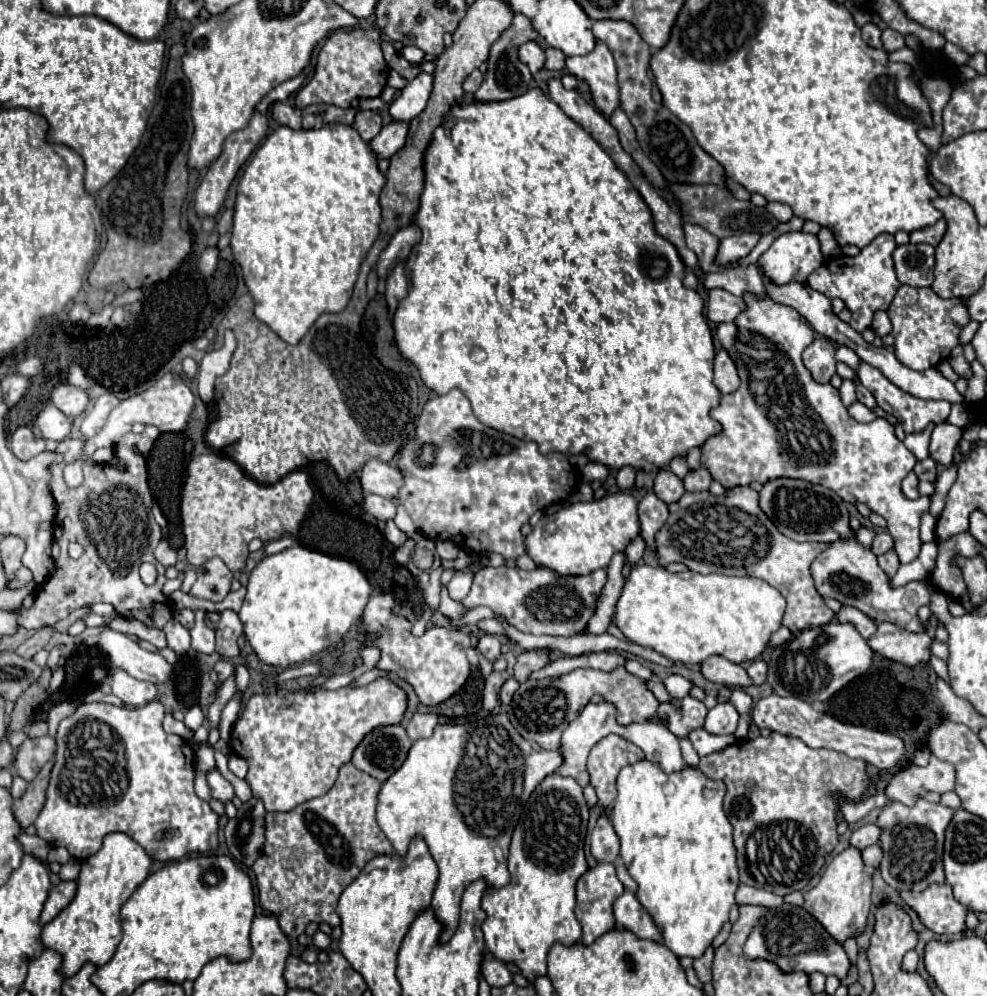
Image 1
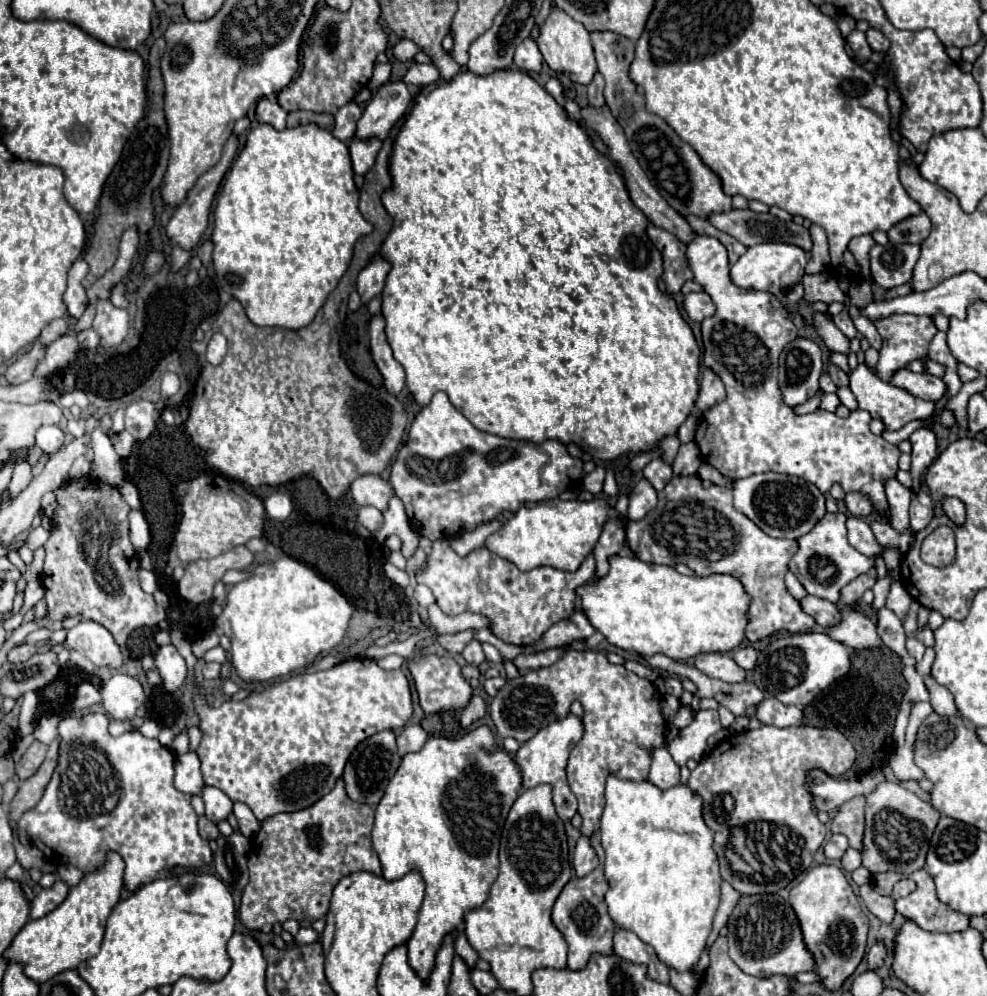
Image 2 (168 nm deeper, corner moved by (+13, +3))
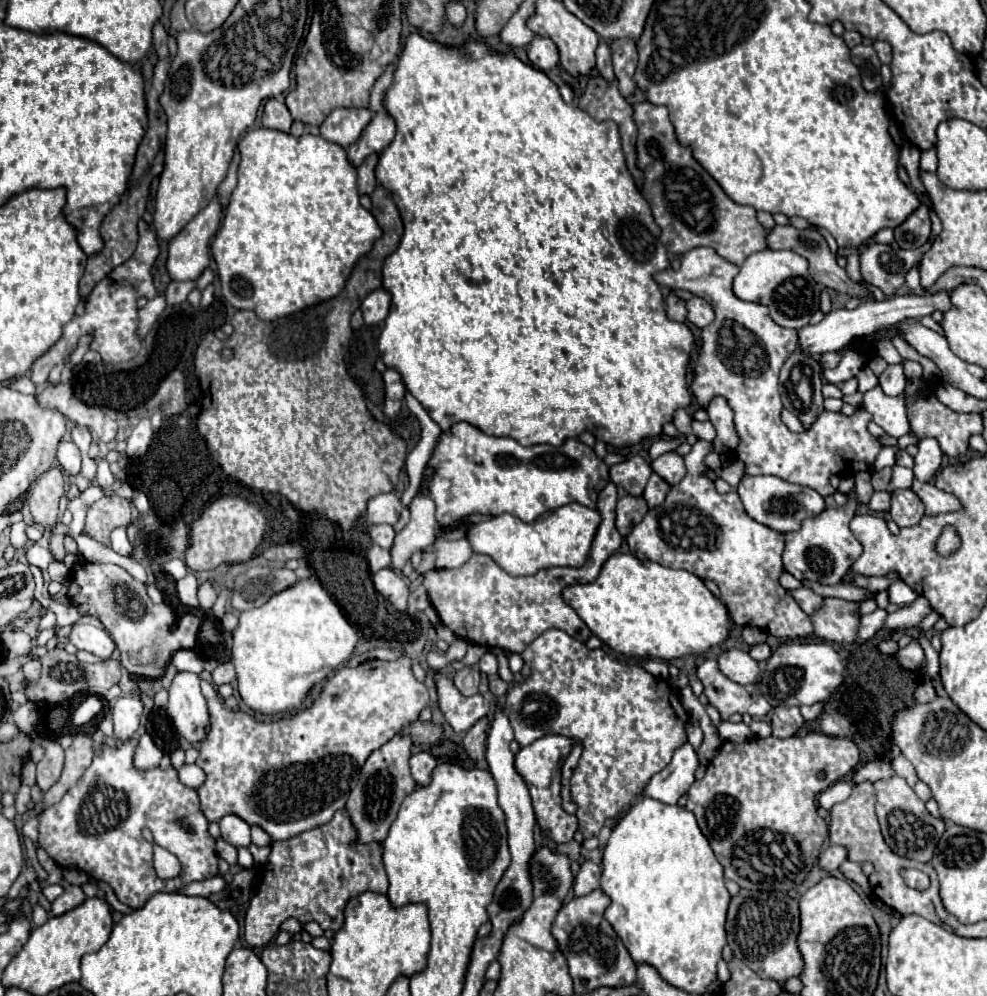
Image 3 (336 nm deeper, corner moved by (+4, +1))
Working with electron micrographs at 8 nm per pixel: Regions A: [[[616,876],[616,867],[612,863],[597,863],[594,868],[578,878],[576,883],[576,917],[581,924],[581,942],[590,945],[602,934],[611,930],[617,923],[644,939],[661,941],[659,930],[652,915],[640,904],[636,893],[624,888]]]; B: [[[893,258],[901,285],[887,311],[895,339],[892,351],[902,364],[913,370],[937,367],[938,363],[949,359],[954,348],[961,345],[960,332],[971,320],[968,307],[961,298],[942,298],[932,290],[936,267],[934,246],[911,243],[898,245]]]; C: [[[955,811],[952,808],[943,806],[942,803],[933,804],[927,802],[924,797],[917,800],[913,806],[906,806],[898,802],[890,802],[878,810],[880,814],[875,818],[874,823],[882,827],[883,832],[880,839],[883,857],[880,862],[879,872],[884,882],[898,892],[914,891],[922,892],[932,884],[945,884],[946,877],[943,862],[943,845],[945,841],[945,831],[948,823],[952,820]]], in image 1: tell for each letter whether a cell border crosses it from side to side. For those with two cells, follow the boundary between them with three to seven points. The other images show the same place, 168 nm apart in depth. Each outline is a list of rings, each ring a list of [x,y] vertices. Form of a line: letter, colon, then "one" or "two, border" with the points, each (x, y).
A: two, border (624, 888), (612, 905), (615, 922)
B: two, border (901, 285), (916, 286), (930, 287)
C: one

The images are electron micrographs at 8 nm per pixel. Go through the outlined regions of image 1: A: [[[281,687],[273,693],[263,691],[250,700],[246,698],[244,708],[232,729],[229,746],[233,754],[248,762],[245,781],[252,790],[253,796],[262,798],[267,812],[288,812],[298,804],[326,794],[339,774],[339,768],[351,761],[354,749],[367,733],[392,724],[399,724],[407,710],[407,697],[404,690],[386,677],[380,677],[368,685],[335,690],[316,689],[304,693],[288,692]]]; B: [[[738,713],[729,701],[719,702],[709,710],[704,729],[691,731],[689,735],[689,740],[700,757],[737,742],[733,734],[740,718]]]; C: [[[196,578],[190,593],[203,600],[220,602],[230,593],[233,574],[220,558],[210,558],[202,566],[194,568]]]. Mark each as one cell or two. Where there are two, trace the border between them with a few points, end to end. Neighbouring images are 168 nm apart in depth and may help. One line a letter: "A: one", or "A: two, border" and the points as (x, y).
A: one
B: two, border (702, 729), (709, 733), (732, 735)
C: one

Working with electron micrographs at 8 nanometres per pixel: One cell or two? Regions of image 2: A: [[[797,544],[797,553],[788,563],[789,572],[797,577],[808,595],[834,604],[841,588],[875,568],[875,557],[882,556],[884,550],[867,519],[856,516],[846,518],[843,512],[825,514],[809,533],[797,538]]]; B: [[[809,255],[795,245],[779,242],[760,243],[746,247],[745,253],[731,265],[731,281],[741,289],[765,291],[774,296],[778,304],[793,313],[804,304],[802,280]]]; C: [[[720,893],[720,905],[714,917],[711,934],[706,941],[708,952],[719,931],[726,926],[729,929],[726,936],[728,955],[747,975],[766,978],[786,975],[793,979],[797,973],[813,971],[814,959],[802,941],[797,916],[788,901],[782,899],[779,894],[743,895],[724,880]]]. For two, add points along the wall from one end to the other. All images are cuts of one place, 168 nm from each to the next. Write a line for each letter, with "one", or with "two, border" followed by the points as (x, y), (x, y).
A: two, border (846, 518), (845, 527), (848, 541), (859, 552), (874, 559)
B: one
C: two, border (741, 894), (725, 921), (726, 925)

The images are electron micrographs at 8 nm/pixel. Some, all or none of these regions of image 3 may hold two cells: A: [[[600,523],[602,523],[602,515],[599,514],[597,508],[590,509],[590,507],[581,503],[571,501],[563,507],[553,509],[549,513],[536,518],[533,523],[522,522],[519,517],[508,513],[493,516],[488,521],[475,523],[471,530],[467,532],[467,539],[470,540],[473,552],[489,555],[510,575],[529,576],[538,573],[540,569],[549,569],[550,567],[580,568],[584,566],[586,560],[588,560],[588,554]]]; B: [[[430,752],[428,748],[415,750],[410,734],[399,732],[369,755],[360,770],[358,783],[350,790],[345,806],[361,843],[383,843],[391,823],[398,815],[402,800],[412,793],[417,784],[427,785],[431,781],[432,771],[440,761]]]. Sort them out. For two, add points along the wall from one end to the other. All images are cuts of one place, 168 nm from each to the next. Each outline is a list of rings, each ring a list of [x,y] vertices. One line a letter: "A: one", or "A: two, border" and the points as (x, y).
A: one
B: two, border (415, 750), (409, 757), (408, 765), (410, 774), (416, 784)

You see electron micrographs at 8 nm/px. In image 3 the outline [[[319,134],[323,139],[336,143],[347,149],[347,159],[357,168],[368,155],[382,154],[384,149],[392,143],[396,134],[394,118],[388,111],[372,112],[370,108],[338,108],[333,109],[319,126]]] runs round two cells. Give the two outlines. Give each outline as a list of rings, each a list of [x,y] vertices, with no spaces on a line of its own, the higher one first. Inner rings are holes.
[[[370,108],[333,109],[324,123],[319,126],[319,134],[323,139],[347,149],[360,138],[372,116],[373,112]]]
[[[388,111],[373,112],[370,122],[364,127],[360,138],[347,148],[347,159],[357,168],[368,155],[382,154],[392,143],[396,134],[394,118]]]

